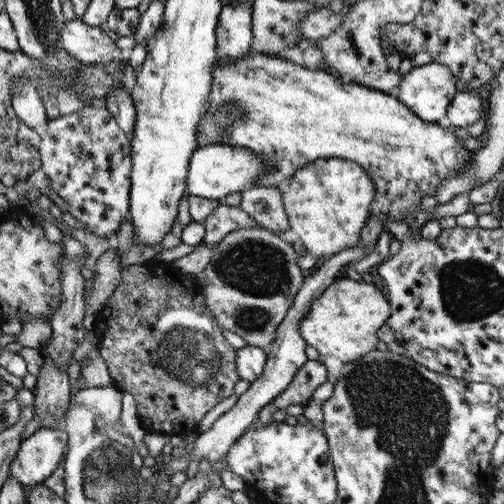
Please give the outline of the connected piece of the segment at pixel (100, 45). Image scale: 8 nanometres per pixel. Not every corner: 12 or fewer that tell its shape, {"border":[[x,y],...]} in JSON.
{"border":[[64,23],[57,42],[82,64],[125,59],[100,26]]}

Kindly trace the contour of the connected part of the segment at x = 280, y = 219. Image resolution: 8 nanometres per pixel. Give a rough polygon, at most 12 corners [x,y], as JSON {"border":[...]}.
{"border":[[281,190],[241,191],[239,208],[265,230],[289,229]]}

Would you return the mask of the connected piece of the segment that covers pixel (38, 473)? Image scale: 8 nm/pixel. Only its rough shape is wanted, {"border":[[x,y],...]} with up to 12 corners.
{"border":[[64,430],[20,442],[8,472],[21,485],[43,483],[64,457]]}

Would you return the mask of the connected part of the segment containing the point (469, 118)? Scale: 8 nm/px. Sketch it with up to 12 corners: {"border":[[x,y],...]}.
{"border":[[456,91],[444,123],[467,128],[483,112],[472,91]]}

